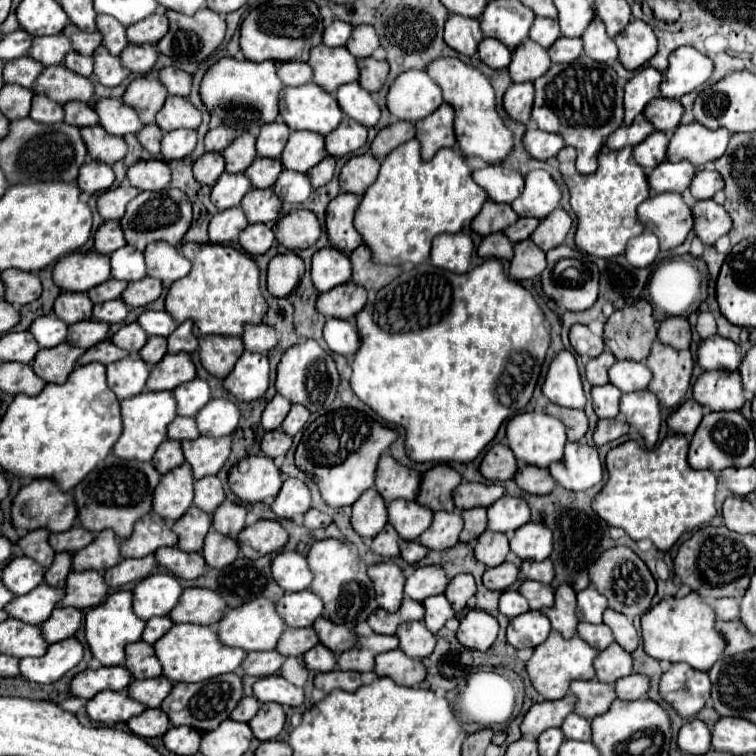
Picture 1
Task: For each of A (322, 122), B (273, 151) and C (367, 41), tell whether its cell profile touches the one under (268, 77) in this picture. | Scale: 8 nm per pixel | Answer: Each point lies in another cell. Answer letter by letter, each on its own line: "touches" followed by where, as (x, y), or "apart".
A: touches (278, 102)
B: touches (267, 123)
C: apart

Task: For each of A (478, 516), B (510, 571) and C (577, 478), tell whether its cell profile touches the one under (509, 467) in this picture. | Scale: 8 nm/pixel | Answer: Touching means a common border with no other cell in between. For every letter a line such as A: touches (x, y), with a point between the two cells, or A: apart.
A: apart
B: apart
C: apart

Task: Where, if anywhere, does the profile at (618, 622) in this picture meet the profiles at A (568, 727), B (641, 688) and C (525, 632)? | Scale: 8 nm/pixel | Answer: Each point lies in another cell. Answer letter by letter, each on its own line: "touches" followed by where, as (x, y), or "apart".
A: apart
B: apart
C: apart

